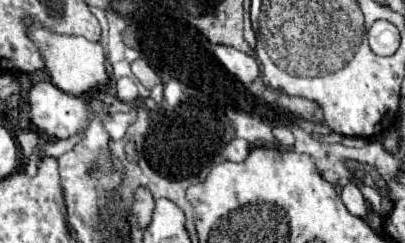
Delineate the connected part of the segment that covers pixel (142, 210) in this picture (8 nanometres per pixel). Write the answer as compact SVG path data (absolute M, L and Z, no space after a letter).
M138 189L136 191L136 201L134 201L134 217L142 227L148 227L150 217L152 217L152 209L154 209L154 199L150 195L148 189Z

